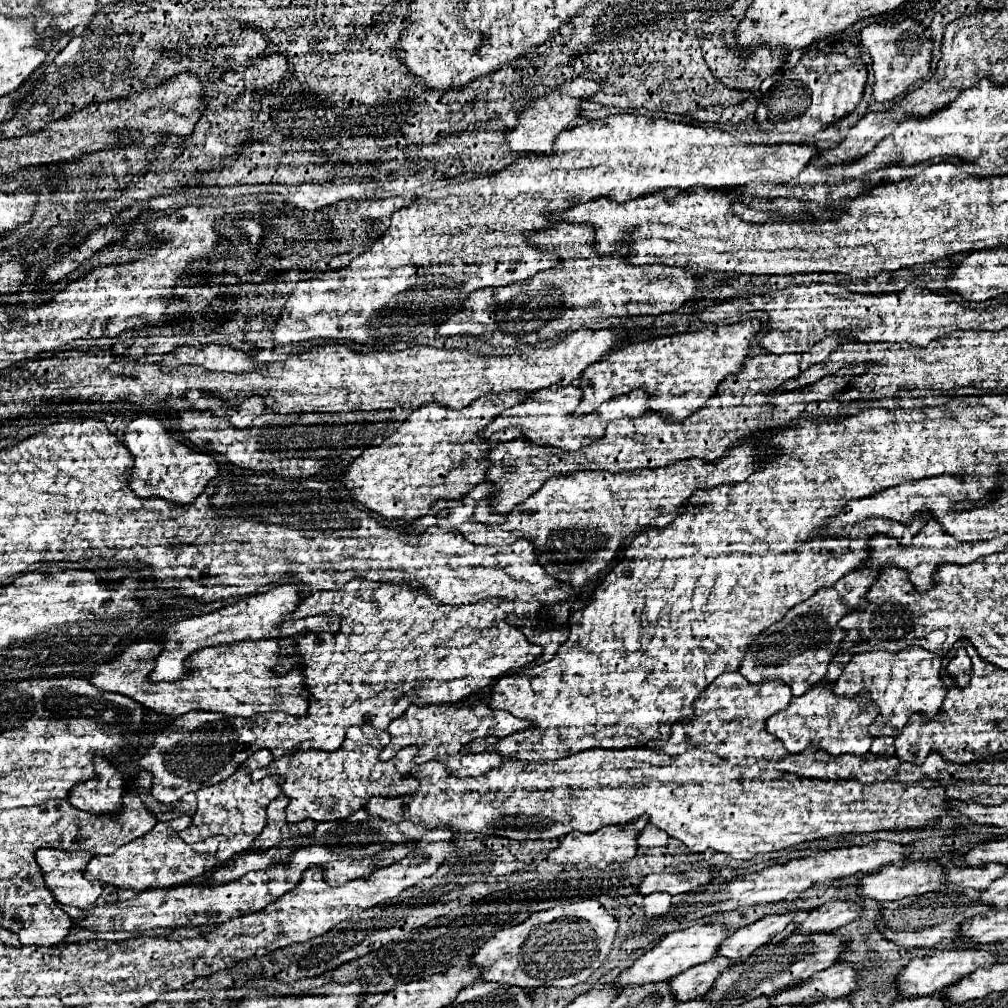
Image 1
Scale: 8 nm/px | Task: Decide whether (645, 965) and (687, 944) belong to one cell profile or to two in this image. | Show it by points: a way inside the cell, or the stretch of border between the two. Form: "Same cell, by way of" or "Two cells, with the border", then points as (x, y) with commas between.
Same cell, by way of (668, 944)

